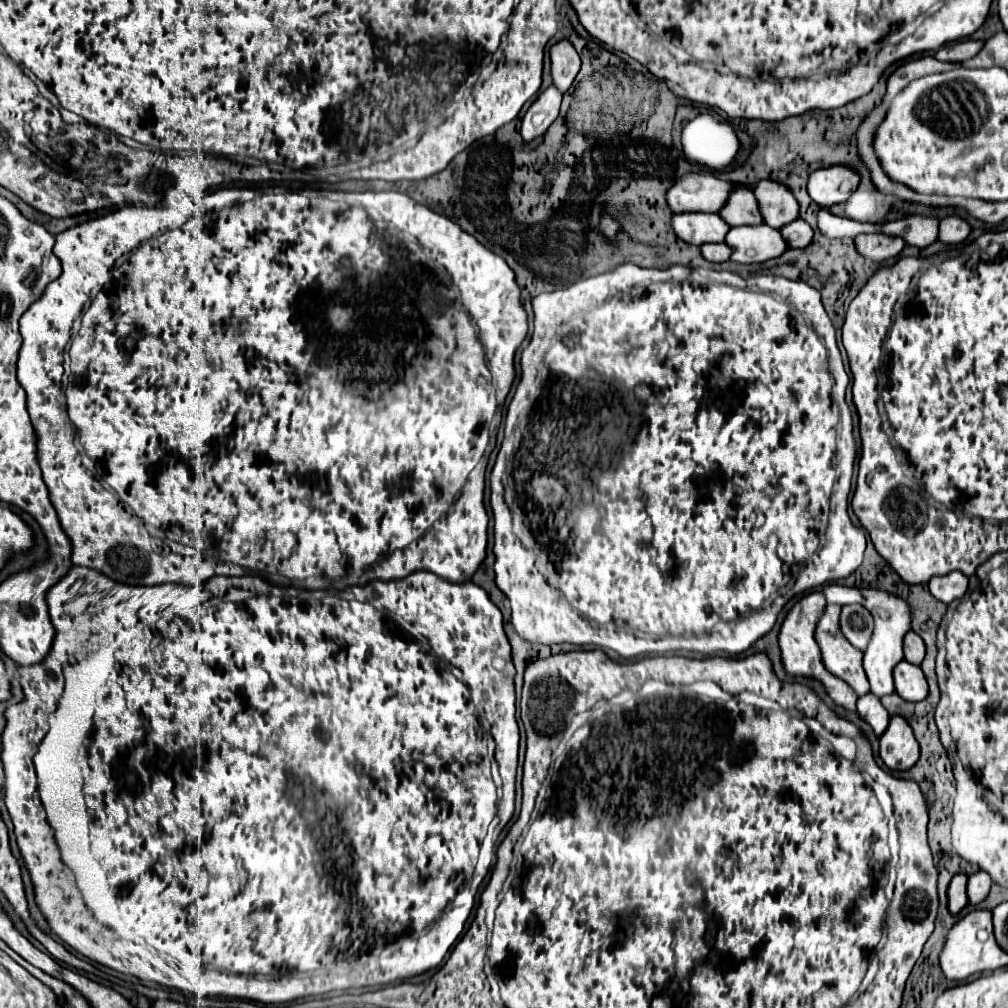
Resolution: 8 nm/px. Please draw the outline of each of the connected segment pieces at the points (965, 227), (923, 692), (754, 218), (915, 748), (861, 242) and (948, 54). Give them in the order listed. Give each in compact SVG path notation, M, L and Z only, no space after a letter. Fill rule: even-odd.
M947 216L939 224L939 240L945 244L959 244L971 232L971 226L959 216Z
M903 660L895 666L893 670L893 678L895 678L895 690L901 698L905 698L907 702L921 702L927 698L929 694L929 686L925 680L925 674L919 666Z
M739 186L731 194L727 206L719 214L725 216L725 222L729 226L757 226L757 224L763 224L757 198L745 186Z
M901 716L891 718L889 728L879 738L879 742L879 754L891 770L909 770L919 760L919 744L909 722Z
M859 234L855 238L855 246L859 254L863 254L865 258L883 262L897 256L903 250L905 240L899 236L889 236L889 234Z
M963 40L963 42L947 44L935 54L935 58L945 60L945 62L965 62L965 60L977 56L979 50L983 48L983 44L985 44L983 40Z

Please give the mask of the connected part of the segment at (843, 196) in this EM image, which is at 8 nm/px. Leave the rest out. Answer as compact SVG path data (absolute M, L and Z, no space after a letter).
M835 164L829 168L815 170L809 176L809 196L821 206L833 206L845 202L859 186L861 174L847 164Z

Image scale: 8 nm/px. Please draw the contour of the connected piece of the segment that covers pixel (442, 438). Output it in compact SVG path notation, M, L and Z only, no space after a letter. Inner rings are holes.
M397 180L397 182L393 182L393 184L395 184L395 188L391 188L391 190L380 190L380 191L378 191L378 190L345 190L345 191L340 191L340 190L337 190L337 189L336 189L336 190L335 190L335 189L321 189L321 190L318 190L318 189L312 189L312 188L303 188L303 189L300 189L300 190L296 190L296 191L288 191L288 192L283 192L283 193L277 193L277 194L263 194L263 196L241 196L241 192L251 192L251 190L243 190L243 188L223 188L223 190L217 190L217 192L215 192L215 194L213 194L213 198L215 198L215 202L213 202L213 200L211 200L211 206L209 206L209 204L207 204L207 206L197 206L197 208L193 208L193 206L191 206L191 208L187 208L187 206L175 206L175 208L173 208L173 206L167 206L167 208L143 208L143 206L141 206L141 208L139 208L139 206L129 206L129 208L121 208L121 210L117 210L117 212L111 212L111 214L105 214L105 216L101 216L101 218L95 218L95 220L89 220L89 222L83 222L83 224L79 224L79 226L75 226L75 228L69 228L69 230L65 230L65 232L61 232L61 234L57 234L57 236L55 236L55 240L57 240L57 242L55 242L55 248L53 248L53 252L55 252L55 254L57 254L57 258L59 258L59 260L61 260L61 266L63 266L63 272L61 272L61 276L59 276L59 278L57 278L57 280L55 280L55 282L53 282L53 284L49 284L49 286L47 286L47 288L45 288L45 292L43 292L43 296L41 296L41 298L39 298L39 300L37 300L37 302L35 302L35 304L33 304L33 306L31 306L31 308L29 308L29 310L27 310L27 312L25 312L25 314L23 314L23 316L21 316L21 322L19 322L19 324L21 324L21 336L23 336L23 346L21 346L21 350L19 350L19 362L17 362L17 378L19 378L19 384L21 384L21 386L23 386L23 390L25 390L25 394L27 394L27 400L29 400L29 416L31 416L31 422L33 422L33 428L35 428L35 432L37 432L37 442L39 442L39 464L41 464L41 470L43 470L43 480L45 480L45 484L47 484L47 488L49 488L49 496L51 496L51 504L53 504L53 508L55 508L55 510L57 510L57 516L59 516L59 520L61 520L61 526L63 526L63 528L65 528L65 532L67 532L67 536L69 536L69 538L71 538L71 542L73 542L73 556L71 556L71 560L73 560L73 564L79 564L79 566L87 566L87 568L93 568L93 570L99 570L99 572L105 572L105 576L111 576L111 578L113 578L113 580L115 580L115 582L121 582L121 584L129 584L129 586L155 586L155 584L165 584L165 582L175 582L175 584L187 584L187 586L197 586L197 584L201 584L201 582L207 582L207 580L209 580L209 578L213 578L213 576L219 576L219 574L221 574L221 576L261 576L261 578L265 578L265 580L269 580L269 578L273 578L273 576L281 576L281 578L287 578L287 580L271 580L271 582L273 582L273 584L283 584L283 586L285 586L285 584L301 584L301 586L309 586L309 588L313 588L313 580L315 580L315 578L319 578L319 582L321 582L321 588L339 588L339 590L343 590L343 588L347 588L347 586L363 586L363 584L367 584L367 582L371 582L371 580L395 580L395 578L405 578L405 576L409 576L409 574L413 574L413 572L417 572L417 570L427 570L427 572L433 572L433 574L437 574L437 576L441 576L441 578L443 578L443 580L449 580L449 582L455 582L455 584L461 584L461 582L467 582L467 580L471 580L471 578L473 578L473 574L475 574L475 572L477 572L477 568L479 568L479 566L481 566L481 562L483 562L483 560L485 560L485 556L487 556L487 524L489 524L489 516L487 516L487 510L485 510L485 502L483 502L483 498L485 498L485 472L484 472L484 471L485 471L485 469L486 469L486 466L487 466L487 463L488 463L488 459L489 459L489 456L490 456L490 454L491 454L491 452L492 452L492 451L493 451L493 449L494 449L494 448L495 448L495 444L496 444L496 435L497 435L497 430L498 430L498 427L499 427L499 425L500 425L500 424L501 424L501 421L502 421L502 412L501 412L501 407L502 407L502 405L501 405L501 404L499 404L499 398L507 398L507 394L509 394L509 390L511 390L511 384L513 384L513 380L515 380L515 366L514 366L514 364L515 364L515 362L514 362L514 357L515 357L515 353L516 353L516 352L517 352L517 348L519 348L519 346L521 346L521 344L523 344L523 340L525 340L525 338L526 338L526 336L527 336L527 333L528 333L528 320L527 320L527 312L525 312L525 308L523 308L523 304L521 304L521 298L519 298L519 294L521 294L521 290L519 290L519 286L517 286L517 282L515 282L515 274L513 274L513 270L511 270L511 268L509 268L509 266L507 266L507 262L505 262L505 260L503 260L503 258L501 258L501 256L497 256L497 254L495 254L495 252L491 252L491 250L487 250L487 248L485 248L485 246L483 246L483 244L479 244L479 242L477 242L477 240L475 240L475 238L473 238L473 236L471 236L471 234L467 234L467 232L463 232L463 230L461 230L461 228L459 228L459 224L455 224L455 222L453 222L453 220L449 220L449 218L447 218L447 216L443 216L443 214L439 214L439 212L433 212L433 210L431 210L431 208L427 208L427 205L425 205L425 204L419 204L419 202L415 202L415 200L413 200L413 198L409 198L409 195L408 195L408 194L407 194L407 193L404 193L404 192L401 192L401 190L405 190L405 189L402 189L402 188L401 188L401 184L400 184L400 183L401 183L401 182L403 182L403 181L404 181L404 183L406 183L406 182L407 182L407 181L408 181L408 180ZM317 282L319 282L319 314L317 314ZM104 286L105 286L105 290L99 290L99 294L97 294L97 296L95 296L95 298L93 298L93 300L91 300L91 306L89 306L89 310L87 310L87 312L85 312L85 314L83 314L83 318L81 318L81 330L79 330L79 334L77 334L77 336L75 336L75 340L73 340L73 346L71 346L71 350L69 350L69 356L71 356L71 368L69 368L69 370L71 370L71 374L69 374L69 384L67 384L67 390L65 390L65 394L63 394L63 390L61 390L61 376L63 376L63 350L65 350L65 349L66 349L66 347L67 347L67 342L69 342L69 338L72 338L72 337L73 337L73 327L72 327L72 326L73 326L73 322L74 322L74 321L76 321L76 318L77 318L77 316L79 316L79 314L81 314L81 310L83 310L83 306L85 306L85 302L87 302L87 300L88 300L88 299L89 299L89 296L91 296L91 292L95 292L95 291L96 291L96 290L97 290L97 289L98 289L98 287L99 287L99 289L101 289L101 288L102 288L102 289L103 289L103 288L104 288ZM333 294L335 294L335 314L329 314L329 312L327 312L327 308L329 308L329 306L331 306L331 300L333 300ZM69 420L71 420L71 422L73 422L73 424L75 424L75 428L77 428L77 434L79 434L79 442L81 442L81 446L83 446L83 450L85 450L85 454L87 454L87 456L89 456L89 458L91 458L91 460L93 460L93 462L95 462L95 468L97 468L97 476L99 476L99 480L101 480L101 482L99 482L99 480L95 480L95 478L93 478L93 476L91 476L91 474L89 474L89 472L87 472L87 468L85 468L85 466L83 466L83 464L81 464L81 456L79 456L79 450L77 450L77 446L75 446L75 437L76 437L76 430L75 430L75 428L74 428L74 426L73 426L73 424L71 424L71 422L69 422ZM145 524L149 524L149 526L153 526L153 528L159 528L159 530L163 530L163 534L165 534L165 538L161 538L161 536L153 536L153 534L149 534L149 532L147 532L147 528L145 528ZM159 540L161 540L161 542L163 542L163 544L167 544L167 542L177 542L177 544L183 544L183 546L189 546L189 548L193 548L193 550L195 550L195 552L175 552L175 550L171 550L171 548L163 548L163 546L159 546Z

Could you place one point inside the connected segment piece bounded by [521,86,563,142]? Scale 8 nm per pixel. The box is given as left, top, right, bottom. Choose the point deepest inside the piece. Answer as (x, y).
(545, 109)

